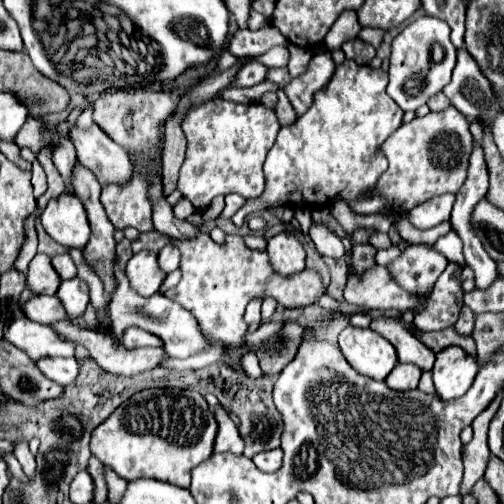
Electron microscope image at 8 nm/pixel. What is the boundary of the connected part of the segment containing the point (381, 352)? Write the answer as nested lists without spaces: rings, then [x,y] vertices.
[[[346,326],[338,336],[338,344],[348,364],[372,380],[384,380],[398,362],[392,344],[372,328]]]

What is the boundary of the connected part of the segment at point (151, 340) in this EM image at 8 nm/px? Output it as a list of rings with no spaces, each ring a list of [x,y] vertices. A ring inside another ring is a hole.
[[[129,328],[122,336],[122,343],[126,348],[136,346],[162,346],[162,340],[158,336],[152,336],[150,332],[144,332],[142,328]]]

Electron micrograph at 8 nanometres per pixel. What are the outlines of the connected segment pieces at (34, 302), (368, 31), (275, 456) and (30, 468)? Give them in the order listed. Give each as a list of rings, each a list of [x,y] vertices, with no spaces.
[[[32,296],[22,304],[22,312],[38,324],[52,324],[66,318],[64,308],[56,296]]]
[[[362,28],[358,38],[372,44],[374,48],[378,48],[382,44],[382,36],[384,36],[384,30],[382,28]]]
[[[276,448],[276,450],[260,452],[252,460],[262,472],[276,472],[282,466],[282,456],[284,456],[284,452],[280,448]]]
[[[20,442],[20,444],[16,444],[16,448],[14,448],[14,456],[16,456],[18,462],[22,464],[24,474],[32,480],[32,476],[34,476],[34,472],[36,472],[36,460],[34,460],[34,456],[32,456],[30,450],[28,450],[28,442]]]

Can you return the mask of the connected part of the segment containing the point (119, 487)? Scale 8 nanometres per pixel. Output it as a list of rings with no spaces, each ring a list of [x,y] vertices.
[[[104,466],[104,480],[108,480],[108,492],[112,492],[112,502],[116,502],[118,498],[122,498],[122,492],[126,488],[126,480],[116,476],[116,472],[112,472],[112,468]]]

